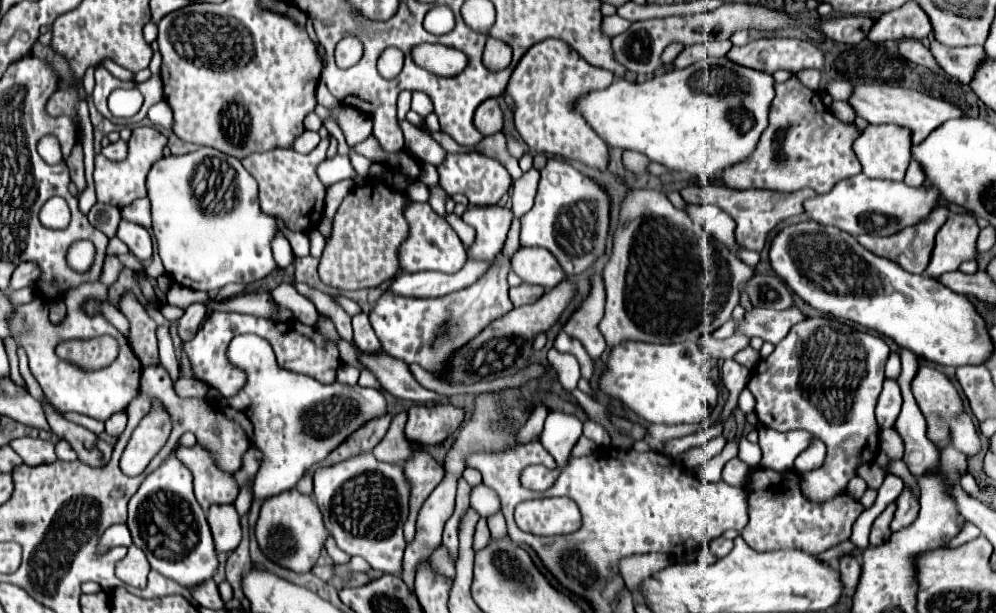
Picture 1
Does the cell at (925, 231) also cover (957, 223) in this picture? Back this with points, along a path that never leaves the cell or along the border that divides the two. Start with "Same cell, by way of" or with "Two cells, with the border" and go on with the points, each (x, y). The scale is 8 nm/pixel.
Two cells, with the border (925, 273), (932, 257), (936, 234), (946, 223), (949, 213)

